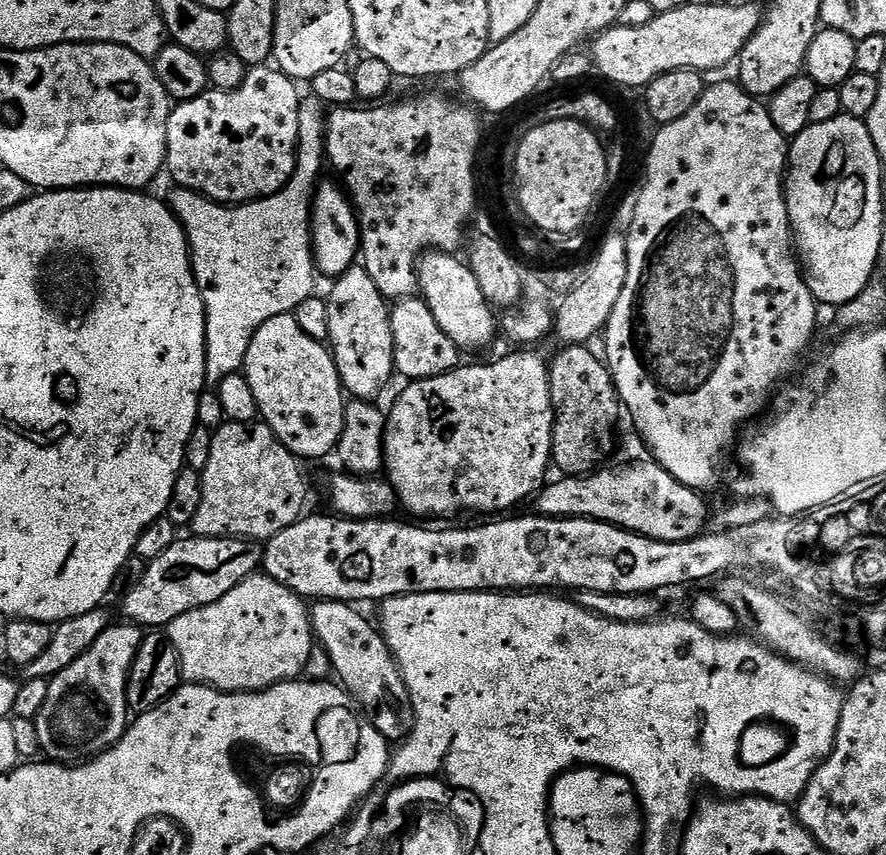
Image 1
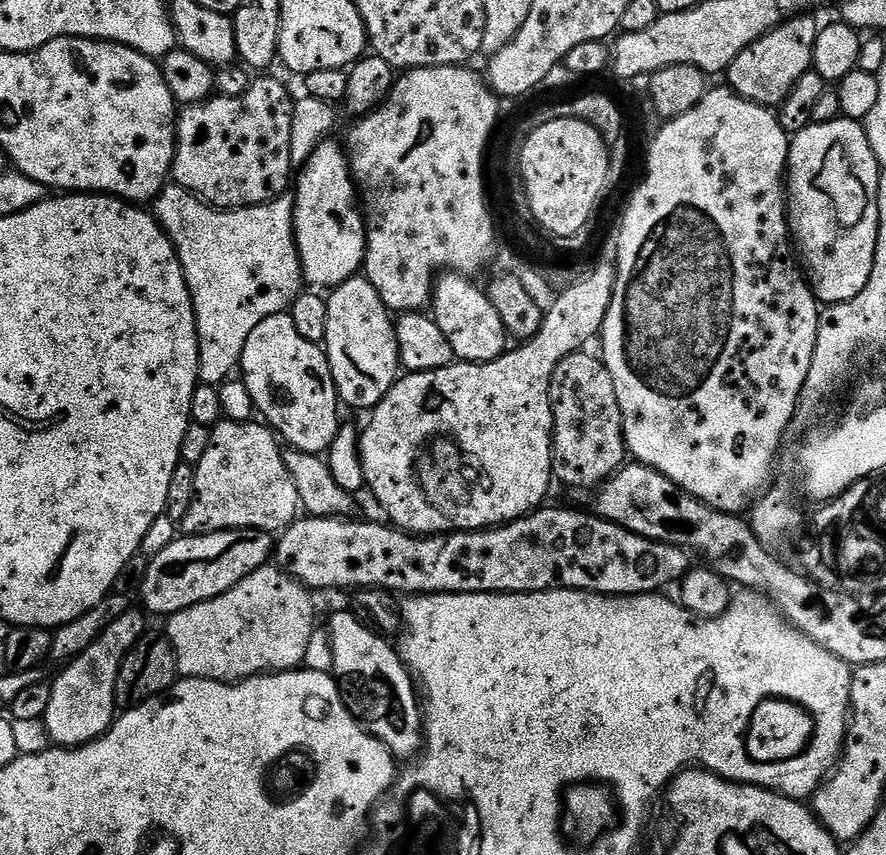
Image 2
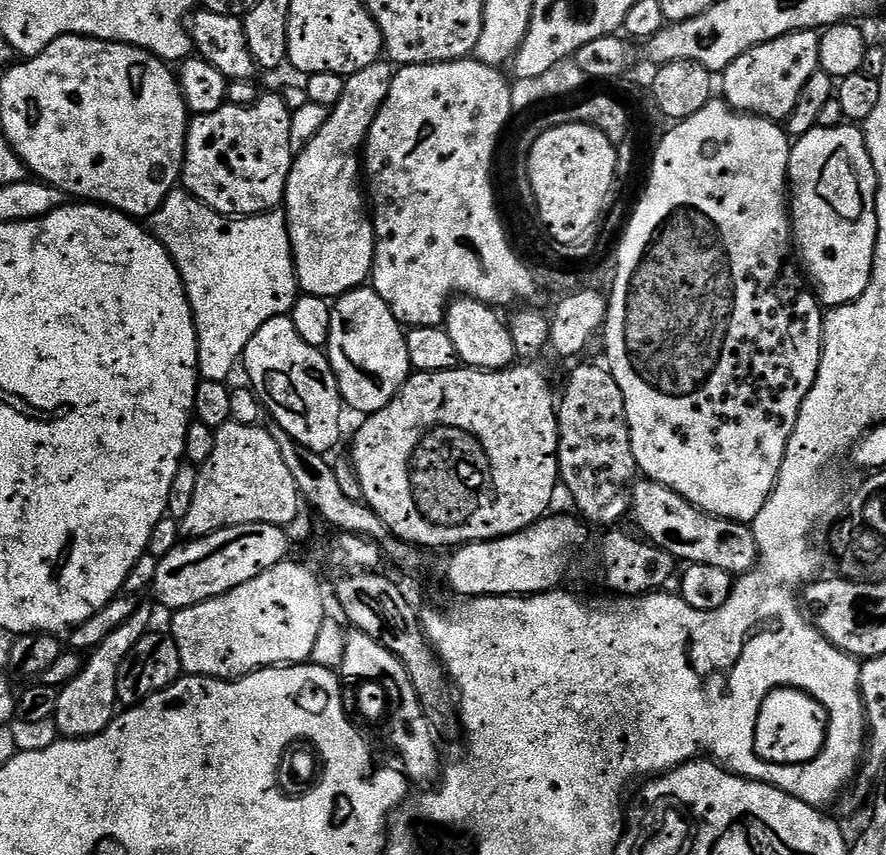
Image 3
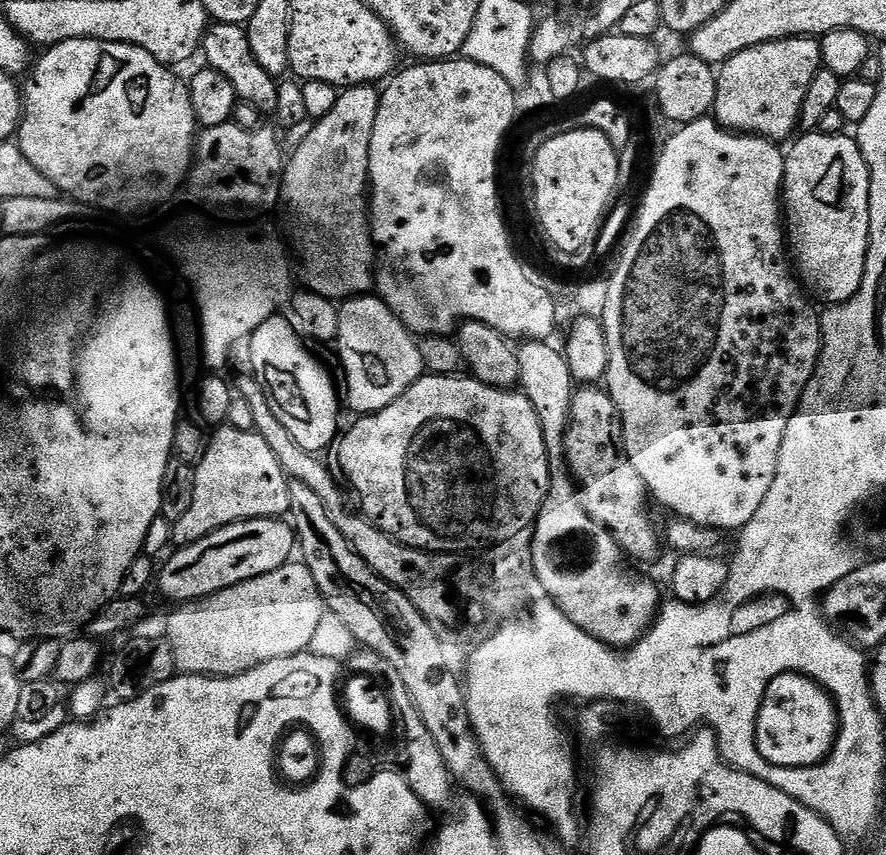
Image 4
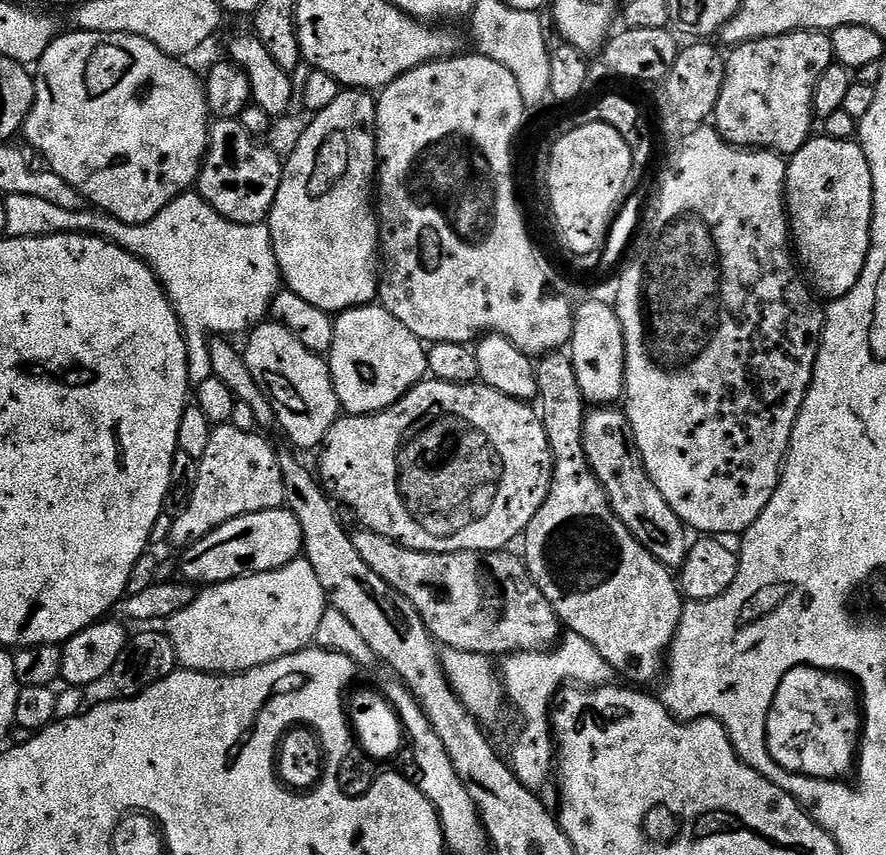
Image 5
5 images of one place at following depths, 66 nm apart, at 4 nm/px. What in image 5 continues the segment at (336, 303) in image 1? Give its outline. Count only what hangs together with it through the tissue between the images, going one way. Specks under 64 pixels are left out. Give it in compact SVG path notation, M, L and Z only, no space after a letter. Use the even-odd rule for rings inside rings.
M361 306L341 312L334 320L334 342L326 363L332 371L332 385L341 409L350 416L371 416L402 399L414 385L428 376L428 354L425 345L394 314L382 306Z

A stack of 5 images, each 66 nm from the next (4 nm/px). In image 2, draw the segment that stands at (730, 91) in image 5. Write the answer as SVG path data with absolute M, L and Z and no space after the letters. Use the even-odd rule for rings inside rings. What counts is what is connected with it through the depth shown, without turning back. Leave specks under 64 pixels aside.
M811 15L797 16L778 25L773 32L767 32L758 42L754 42L728 67L727 87L737 92L742 98L760 104L763 108L775 109L791 95L802 74L813 71L812 51L816 45L818 24L811 20Z

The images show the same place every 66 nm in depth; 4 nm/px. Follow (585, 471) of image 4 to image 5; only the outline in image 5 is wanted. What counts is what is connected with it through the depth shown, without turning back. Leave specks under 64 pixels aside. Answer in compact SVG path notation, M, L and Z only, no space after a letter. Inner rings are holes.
M596 406L585 411L584 425L582 426L582 450L588 459L590 470L596 476L597 482L604 488L605 495L608 496L608 507L612 513L624 523L626 530L630 530L632 537L650 553L658 562L662 562L669 570L678 570L684 564L684 559L690 547L689 529L670 510L670 502L662 498L662 490L654 486L650 474L644 468L644 463L640 457L640 452L636 448L636 439L632 436L632 427L628 424L627 411L618 410L616 406Z

